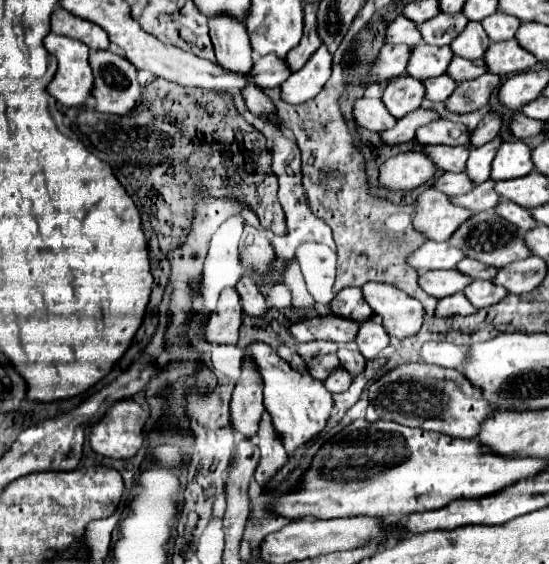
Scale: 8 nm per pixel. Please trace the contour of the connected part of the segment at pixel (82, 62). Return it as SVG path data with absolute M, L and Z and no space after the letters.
M49 34L43 40L49 54L57 58L57 72L47 92L63 106L81 106L91 96L93 74L89 68L89 48L73 38Z

